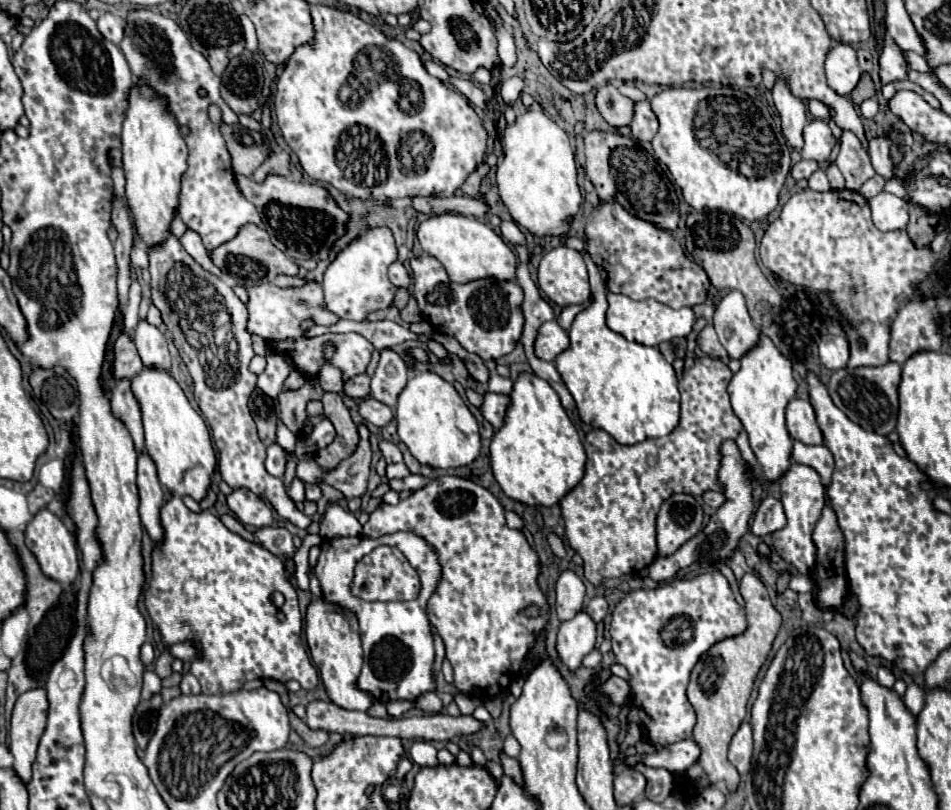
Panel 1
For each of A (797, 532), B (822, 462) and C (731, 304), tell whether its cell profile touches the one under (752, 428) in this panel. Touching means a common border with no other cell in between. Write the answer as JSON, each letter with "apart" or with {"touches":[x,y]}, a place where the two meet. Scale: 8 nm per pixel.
{"A":{"touches":[785,472]},"B":{"touches":[792,451]},"C":{"touches":[754,347]}}

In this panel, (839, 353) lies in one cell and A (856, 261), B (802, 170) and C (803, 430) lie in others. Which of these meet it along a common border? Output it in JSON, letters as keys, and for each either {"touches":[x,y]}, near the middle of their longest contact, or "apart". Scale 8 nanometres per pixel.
{"A":{"touches":[848,348]},"B":"apart","C":"apart"}

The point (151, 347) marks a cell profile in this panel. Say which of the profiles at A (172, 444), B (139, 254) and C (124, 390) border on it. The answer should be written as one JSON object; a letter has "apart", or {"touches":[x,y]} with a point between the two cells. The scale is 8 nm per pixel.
{"A":{"touches":[157,368]},"B":"apart","C":"apart"}

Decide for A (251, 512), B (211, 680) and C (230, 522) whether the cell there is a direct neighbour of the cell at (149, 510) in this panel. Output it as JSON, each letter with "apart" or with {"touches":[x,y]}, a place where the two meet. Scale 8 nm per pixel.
{"A":"apart","B":{"touches":[160,524]},"C":"apart"}

